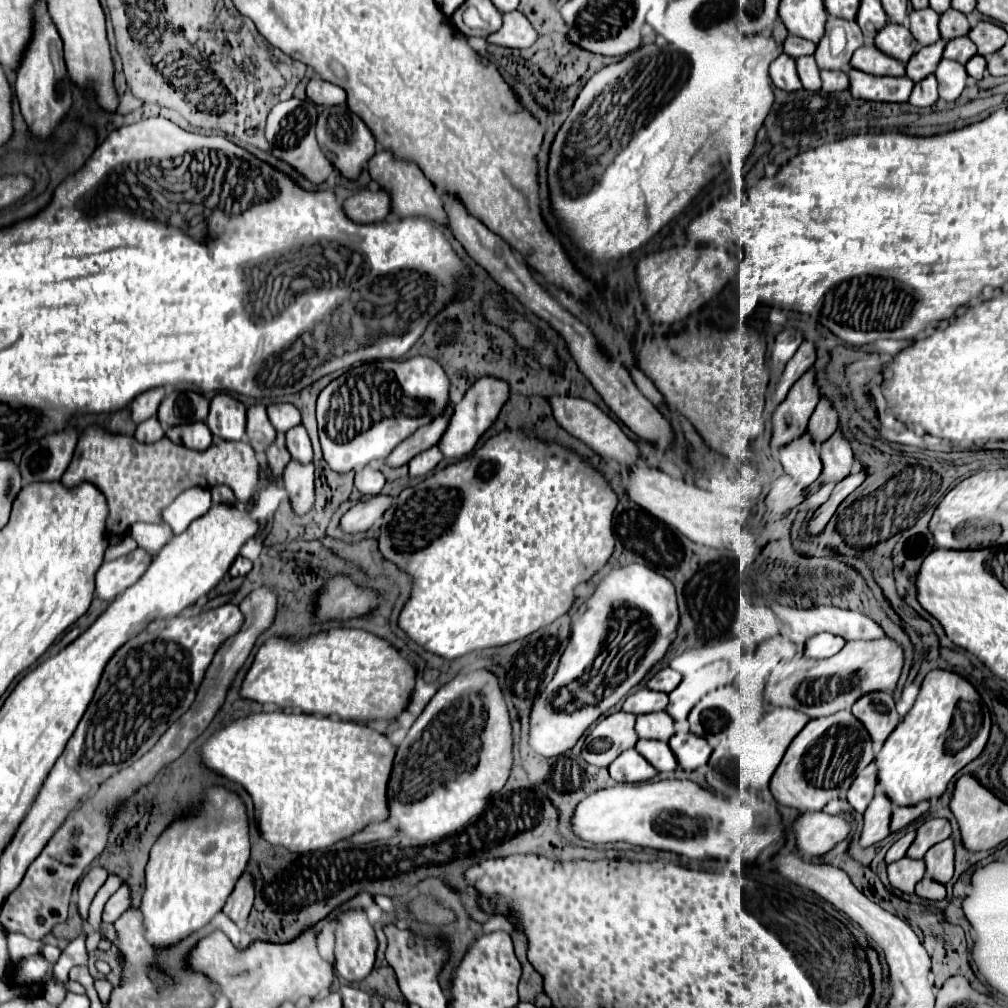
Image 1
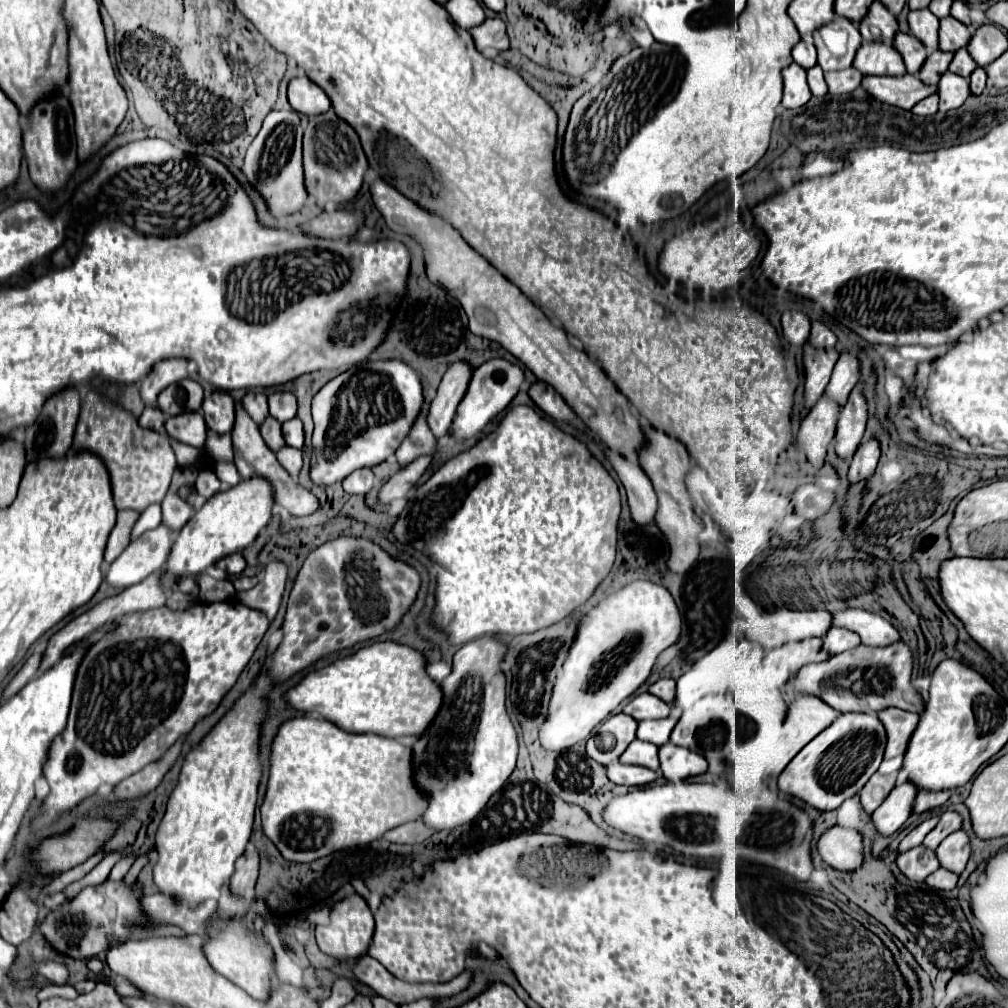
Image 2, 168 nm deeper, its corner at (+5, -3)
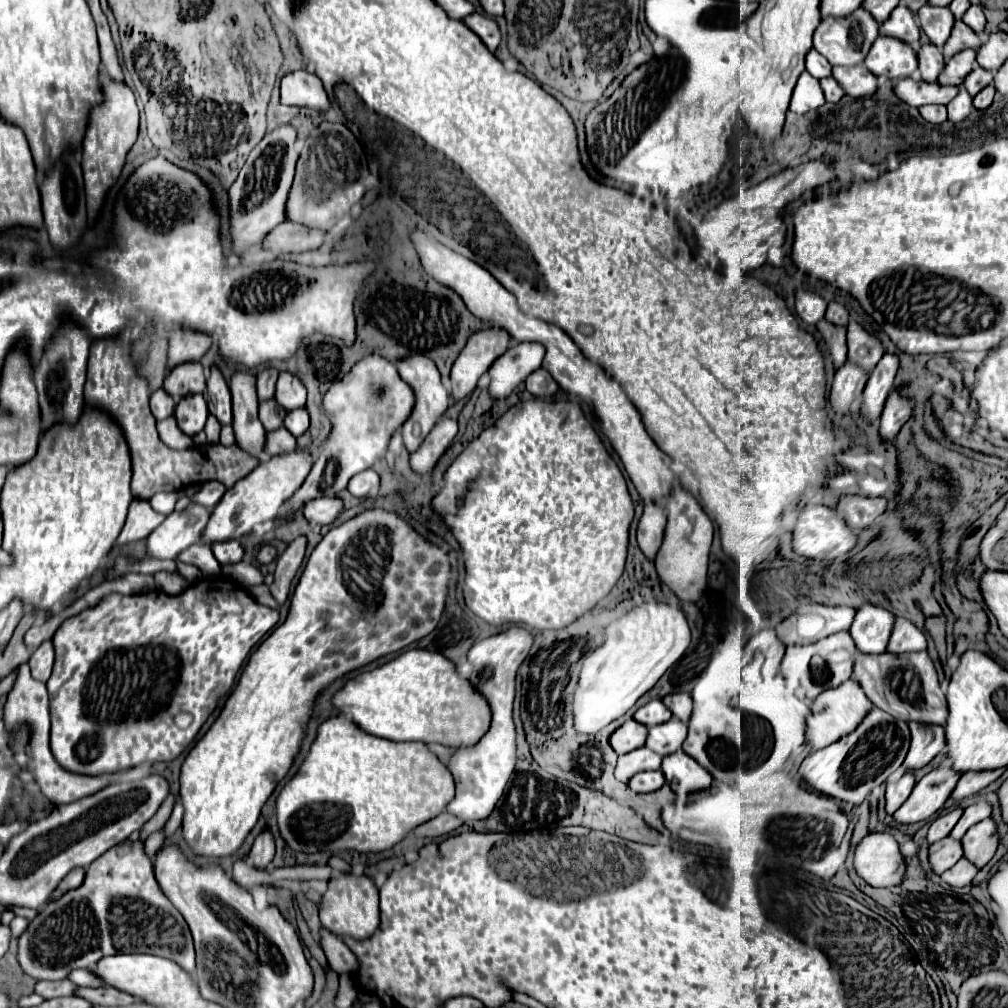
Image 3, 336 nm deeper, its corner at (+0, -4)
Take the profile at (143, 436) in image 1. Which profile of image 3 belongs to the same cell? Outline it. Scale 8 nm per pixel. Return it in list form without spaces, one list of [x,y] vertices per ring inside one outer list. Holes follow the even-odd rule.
[[[156,390],[150,396],[150,410],[152,410],[156,420],[170,418],[174,414],[174,400],[164,390]]]

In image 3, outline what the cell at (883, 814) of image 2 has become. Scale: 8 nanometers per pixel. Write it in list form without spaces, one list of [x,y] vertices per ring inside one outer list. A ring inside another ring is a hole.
[[[948,762],[934,768],[930,774],[916,782],[910,798],[892,814],[894,822],[912,824],[930,818],[948,800],[958,778],[960,774],[954,772]]]

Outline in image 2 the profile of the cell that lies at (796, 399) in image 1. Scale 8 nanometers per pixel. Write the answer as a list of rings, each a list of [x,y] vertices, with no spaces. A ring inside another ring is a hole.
[[[809,341],[805,343],[805,411],[809,411],[823,395],[837,359],[837,349],[815,349]]]

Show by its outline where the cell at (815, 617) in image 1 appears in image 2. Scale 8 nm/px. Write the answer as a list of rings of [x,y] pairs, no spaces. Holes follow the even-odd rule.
[[[845,609],[833,615],[833,627],[843,625],[859,633],[863,645],[869,647],[887,647],[901,639],[899,631],[881,615],[863,611],[863,609]]]

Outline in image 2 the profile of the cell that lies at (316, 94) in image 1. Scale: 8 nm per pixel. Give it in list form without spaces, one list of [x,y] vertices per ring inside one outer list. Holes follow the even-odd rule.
[[[303,73],[289,81],[287,99],[291,107],[303,115],[321,115],[331,109],[331,101],[325,91],[313,81],[309,81],[309,77]]]

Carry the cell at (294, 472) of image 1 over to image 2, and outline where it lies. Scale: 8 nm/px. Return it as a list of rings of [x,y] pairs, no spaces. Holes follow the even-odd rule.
[[[285,445],[285,447],[281,447],[275,455],[277,455],[277,461],[279,461],[287,471],[289,471],[289,475],[291,475],[293,479],[297,479],[299,471],[301,471],[301,465],[303,465],[301,451],[295,449],[295,447]]]

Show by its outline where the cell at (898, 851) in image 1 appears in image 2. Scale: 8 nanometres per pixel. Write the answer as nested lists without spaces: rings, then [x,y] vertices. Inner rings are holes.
[[[935,815],[935,817],[929,817],[929,819],[925,819],[919,827],[915,827],[903,841],[901,841],[901,845],[899,845],[899,851],[907,851],[907,849],[913,849],[913,847],[917,847],[917,845],[921,845],[923,843],[923,839],[925,839],[925,835],[937,825],[937,821],[939,821],[939,815]]]

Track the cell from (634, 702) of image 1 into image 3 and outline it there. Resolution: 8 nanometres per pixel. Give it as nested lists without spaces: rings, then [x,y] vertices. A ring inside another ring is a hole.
[[[650,700],[648,704],[644,704],[642,708],[636,710],[634,720],[638,720],[644,726],[656,726],[656,724],[670,720],[670,716],[672,716],[672,712],[662,704],[662,700]]]

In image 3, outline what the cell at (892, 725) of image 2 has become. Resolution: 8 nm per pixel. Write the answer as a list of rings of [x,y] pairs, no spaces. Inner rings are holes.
[[[908,722],[912,742],[910,750],[904,758],[904,768],[914,770],[928,764],[942,748],[944,748],[944,728],[938,724],[920,724],[920,722]]]

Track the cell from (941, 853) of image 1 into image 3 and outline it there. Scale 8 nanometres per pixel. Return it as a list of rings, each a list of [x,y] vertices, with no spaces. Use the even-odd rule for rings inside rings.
[[[990,818],[974,824],[962,842],[962,852],[966,856],[966,860],[974,862],[978,868],[982,868],[984,864],[990,862],[990,858],[994,856],[996,848],[998,848],[998,834],[996,834],[996,826]]]

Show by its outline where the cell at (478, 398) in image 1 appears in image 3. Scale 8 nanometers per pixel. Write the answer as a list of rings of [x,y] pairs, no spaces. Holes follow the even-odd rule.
[[[534,342],[516,344],[510,350],[506,350],[488,370],[490,398],[506,400],[518,384],[522,384],[534,370],[542,366],[542,358],[544,358],[544,348]]]

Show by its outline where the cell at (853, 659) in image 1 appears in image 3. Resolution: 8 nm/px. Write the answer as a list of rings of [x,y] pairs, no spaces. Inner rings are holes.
[[[924,650],[912,654],[890,654],[890,652],[860,654],[858,652],[854,658],[852,680],[862,686],[864,694],[870,698],[870,702],[876,708],[886,710],[896,718],[924,722],[924,724],[942,724],[942,726],[946,722],[948,716],[946,698],[938,686],[934,664]]]

